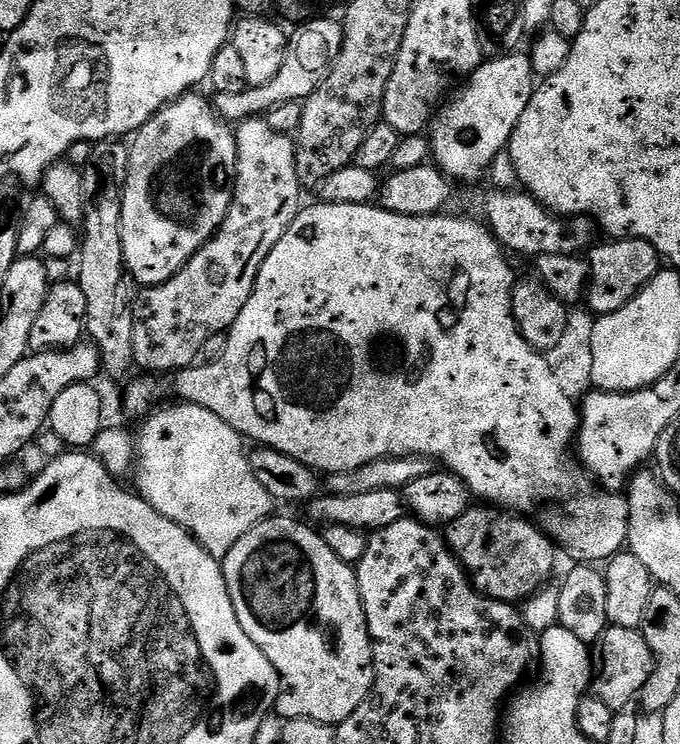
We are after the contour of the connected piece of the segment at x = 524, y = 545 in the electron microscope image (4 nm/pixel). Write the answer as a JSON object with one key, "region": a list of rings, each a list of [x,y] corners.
{"region":[[[470,506],[462,518],[454,518],[446,525],[448,549],[464,567],[476,591],[491,600],[523,602],[551,581],[548,579],[556,568],[557,545],[543,528],[524,520],[523,515],[492,506]]]}

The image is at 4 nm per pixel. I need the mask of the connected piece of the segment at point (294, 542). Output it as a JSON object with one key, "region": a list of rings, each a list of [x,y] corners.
{"region":[[[273,515],[234,542],[230,554],[223,558],[222,567],[230,602],[234,602],[234,614],[238,614],[246,638],[262,650],[280,677],[275,715],[283,721],[310,718],[335,726],[358,710],[372,688],[372,639],[366,626],[355,567],[342,562],[326,546],[323,535],[315,527],[304,524],[288,516]]]}

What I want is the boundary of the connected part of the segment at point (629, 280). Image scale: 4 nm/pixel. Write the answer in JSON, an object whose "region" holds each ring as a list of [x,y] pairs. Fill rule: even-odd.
{"region":[[[615,238],[607,242],[609,244],[600,244],[596,249],[591,249],[586,304],[597,317],[622,310],[622,306],[629,304],[662,271],[661,254],[650,242]]]}

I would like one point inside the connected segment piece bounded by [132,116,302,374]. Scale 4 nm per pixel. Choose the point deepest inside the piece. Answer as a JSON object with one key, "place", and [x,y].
{"place":[173,321]}

